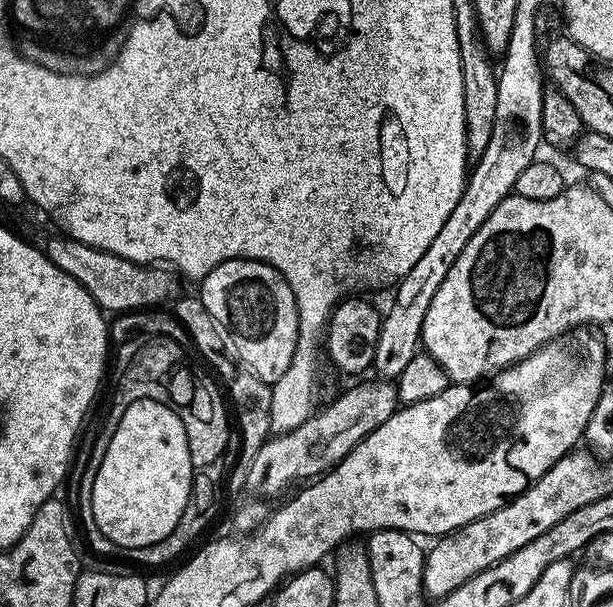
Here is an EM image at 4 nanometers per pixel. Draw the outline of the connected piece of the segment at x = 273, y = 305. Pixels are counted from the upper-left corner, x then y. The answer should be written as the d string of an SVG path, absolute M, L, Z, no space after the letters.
M238 259L219 263L219 267L200 278L199 285L201 302L209 312L208 320L227 338L227 344L238 362L257 380L266 381L273 386L287 371L287 367L291 367L291 359L297 346L297 304L283 275L279 275L279 271L262 261Z

